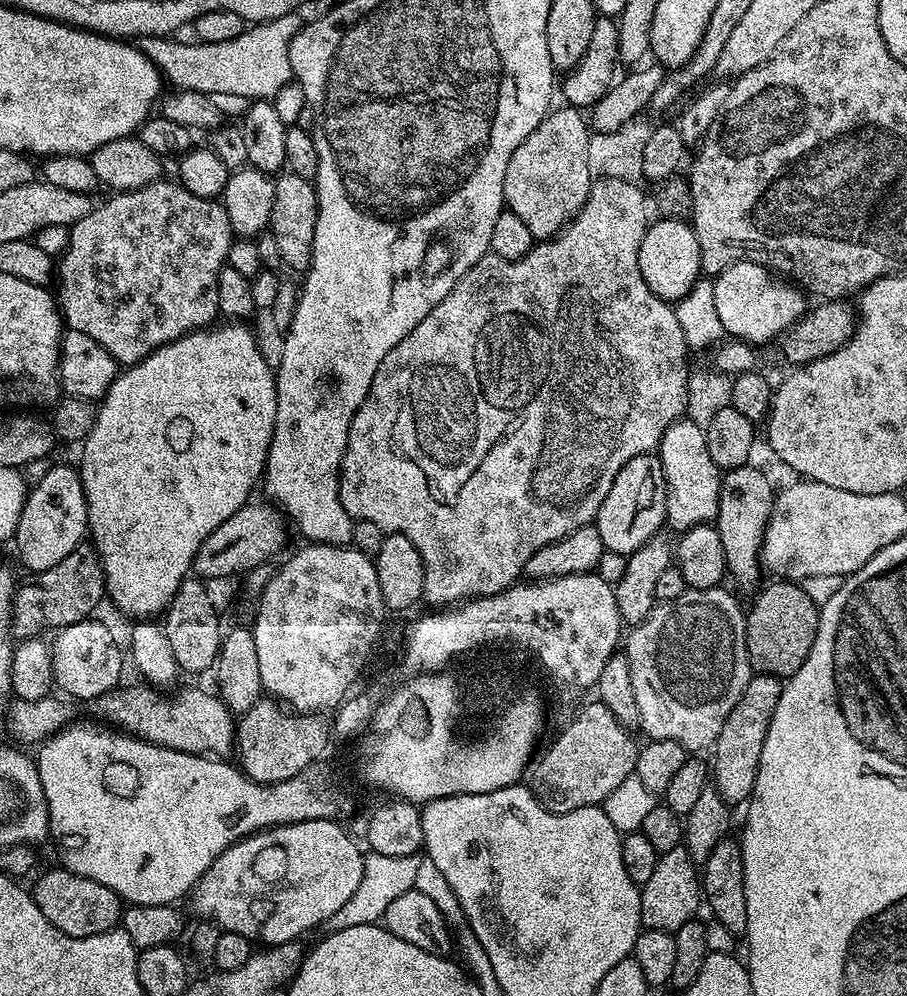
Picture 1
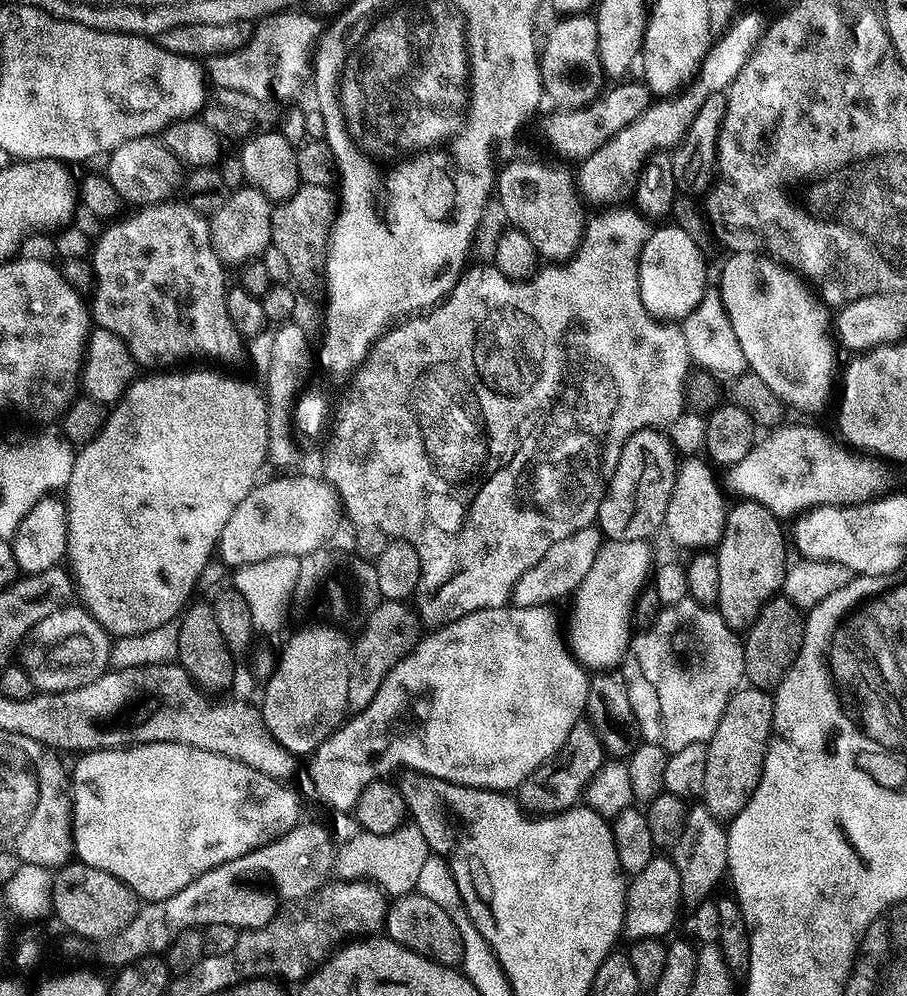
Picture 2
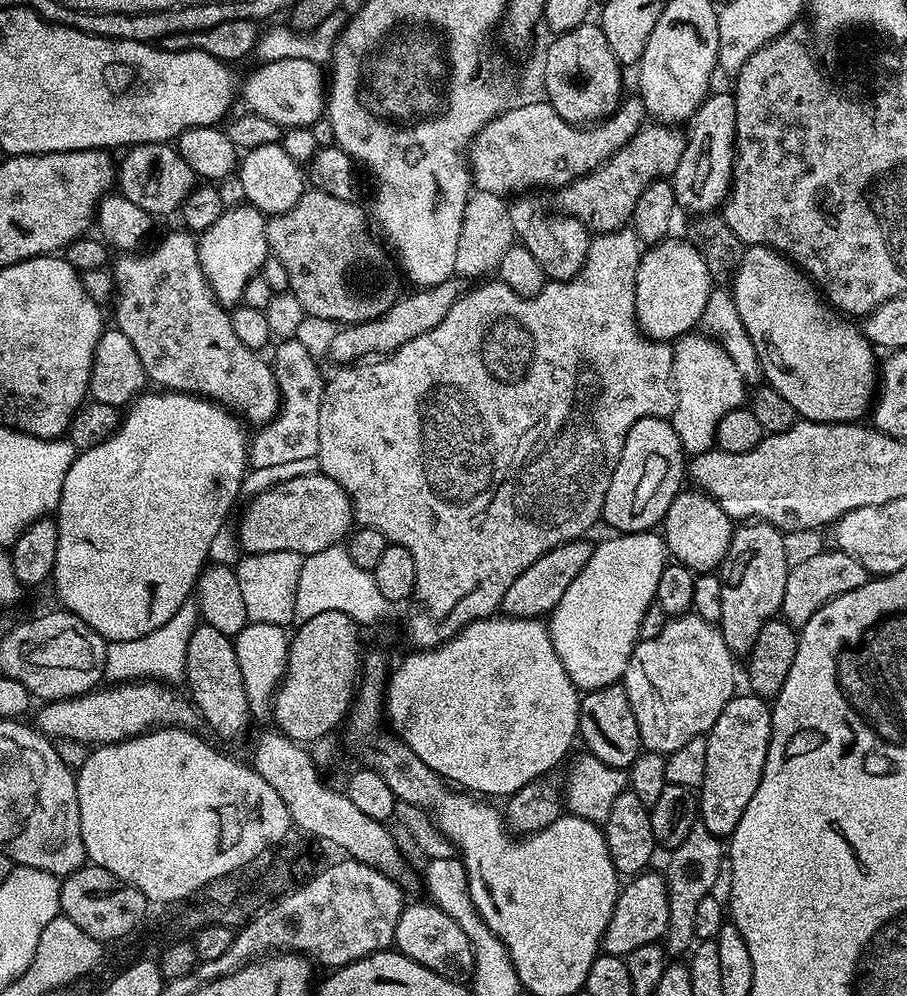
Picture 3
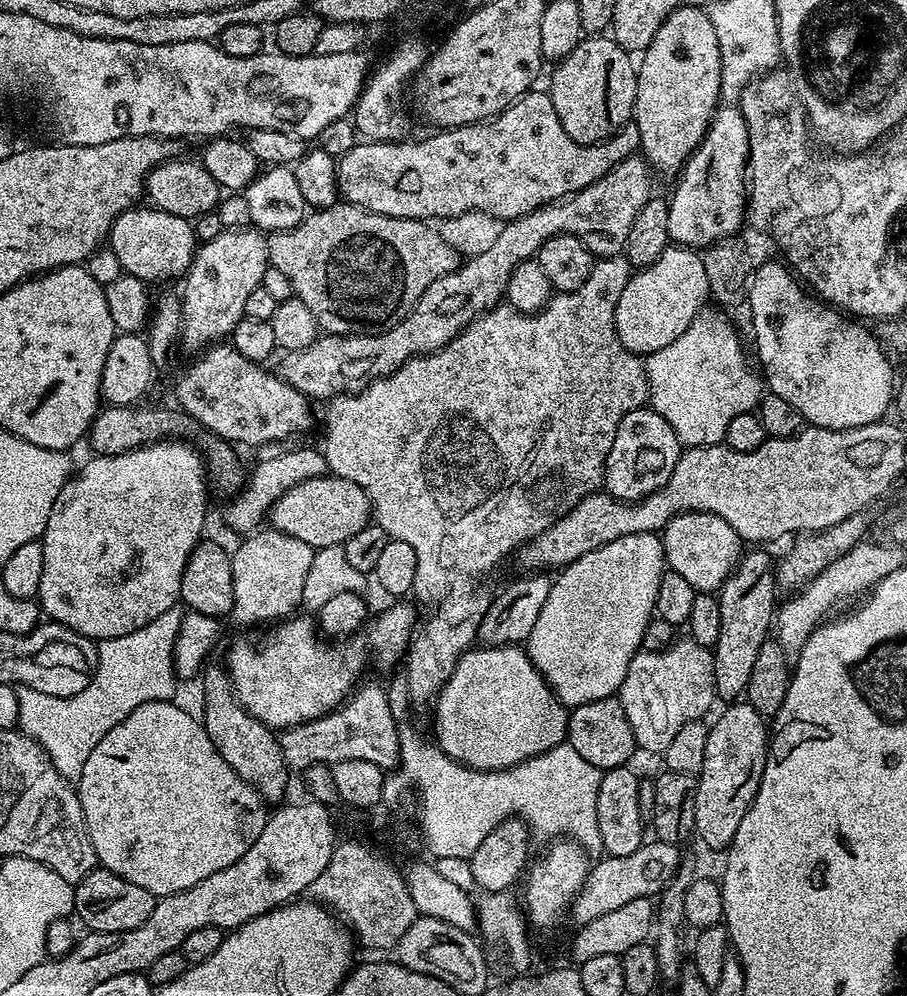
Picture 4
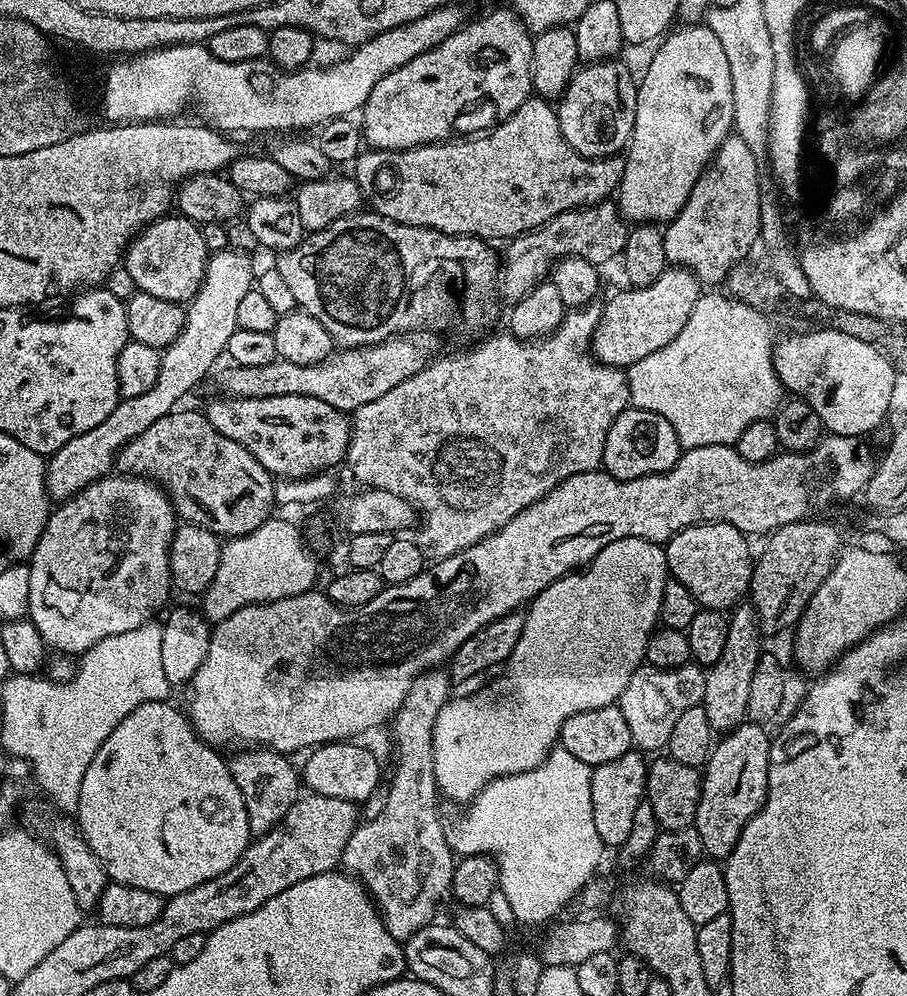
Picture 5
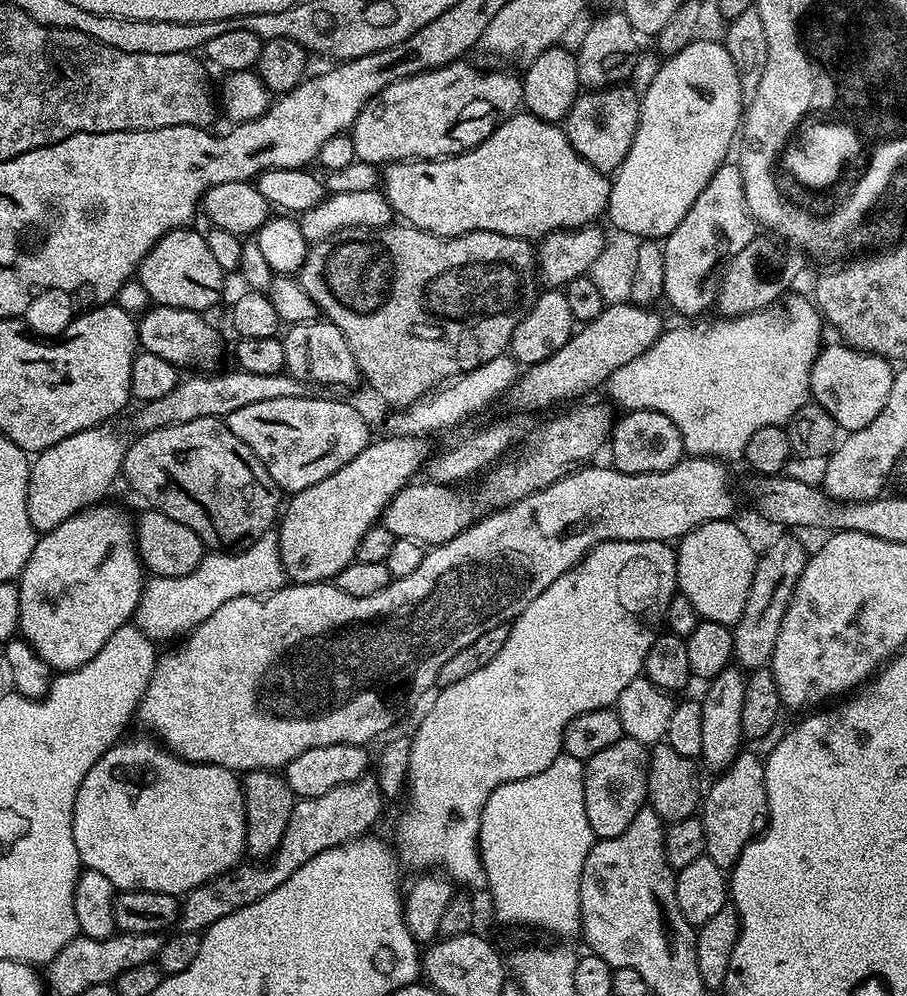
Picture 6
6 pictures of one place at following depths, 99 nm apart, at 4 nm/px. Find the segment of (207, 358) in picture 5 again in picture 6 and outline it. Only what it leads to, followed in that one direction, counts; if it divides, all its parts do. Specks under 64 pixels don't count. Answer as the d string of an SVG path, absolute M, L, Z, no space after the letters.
M111 423L87 428L39 453L29 467L27 513L37 533L56 529L66 519L103 501L116 476L123 471L126 440L112 429Z

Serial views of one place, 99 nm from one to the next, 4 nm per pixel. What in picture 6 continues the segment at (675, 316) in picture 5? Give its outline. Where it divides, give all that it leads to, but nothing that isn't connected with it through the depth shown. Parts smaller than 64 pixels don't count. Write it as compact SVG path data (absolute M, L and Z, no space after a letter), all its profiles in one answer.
M631 302L609 304L589 324L577 327L572 337L548 360L525 367L510 389L510 397L524 412L540 412L543 408L552 408L563 400L577 401L584 398L587 392L596 387L607 385L610 374L618 370L618 366L626 366L626 362L638 358L665 331L666 324L660 321L656 310Z

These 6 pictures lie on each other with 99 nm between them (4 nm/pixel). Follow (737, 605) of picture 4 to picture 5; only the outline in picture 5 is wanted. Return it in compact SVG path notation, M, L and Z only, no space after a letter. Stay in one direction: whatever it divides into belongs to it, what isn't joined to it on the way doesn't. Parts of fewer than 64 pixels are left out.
M744 602L731 609L728 616L728 633L726 647L716 664L711 665L706 672L706 694L704 709L706 718L710 718L713 733L732 732L739 724L748 720L746 702L750 698L750 682L754 678L754 666L758 666L758 658L762 651L760 645L762 629L760 619L756 617L756 609L751 603Z

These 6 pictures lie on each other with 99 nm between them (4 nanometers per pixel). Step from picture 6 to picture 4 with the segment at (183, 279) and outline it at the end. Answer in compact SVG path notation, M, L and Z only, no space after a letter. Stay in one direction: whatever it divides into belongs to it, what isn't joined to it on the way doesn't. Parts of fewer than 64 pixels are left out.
M151 206L140 207L127 208L113 222L112 229L108 231L107 247L111 248L114 254L118 254L118 262L122 262L125 273L139 280L153 282L152 280L164 280L167 276L183 277L187 273L189 266L191 266L198 247L193 221L186 218L178 218L174 214L166 214L160 208Z

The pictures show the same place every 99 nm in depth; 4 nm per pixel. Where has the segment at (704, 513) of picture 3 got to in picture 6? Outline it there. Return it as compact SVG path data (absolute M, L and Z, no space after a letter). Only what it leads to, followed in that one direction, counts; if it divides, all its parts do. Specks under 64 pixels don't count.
M735 519L711 520L698 525L685 536L680 537L675 545L676 553L676 587L679 595L690 598L694 610L701 620L718 622L734 626L746 610L746 598L750 594L750 582L754 582L754 570L758 559L758 548L748 541L748 536L735 524Z

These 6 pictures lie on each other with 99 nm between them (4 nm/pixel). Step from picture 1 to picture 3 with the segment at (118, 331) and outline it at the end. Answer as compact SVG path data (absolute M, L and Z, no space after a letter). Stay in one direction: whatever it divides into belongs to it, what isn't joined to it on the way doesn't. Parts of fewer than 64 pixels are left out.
M179 230L180 232L168 232L149 252L137 251L135 254L120 254L120 256L111 265L110 271L114 281L114 309L116 308L116 320L114 327L122 334L126 334L126 338L130 338L130 343L134 345L134 350L138 350L138 358L142 358L142 370L145 377L149 381L152 380L164 390L173 392L187 392L189 396L202 396L205 400L210 400L214 404L220 404L227 408L230 412L235 412L237 416L243 418L249 425L261 426L268 424L276 416L280 408L279 388L275 382L275 374L272 372L272 365L266 359L263 360L261 353L254 348L242 346L242 342L238 342L238 338L234 334L234 326L230 326L230 315L226 311L225 305L219 304L216 300L214 290L210 286L210 282L206 278L206 274L200 265L198 250L196 249L198 240L193 233L187 230Z

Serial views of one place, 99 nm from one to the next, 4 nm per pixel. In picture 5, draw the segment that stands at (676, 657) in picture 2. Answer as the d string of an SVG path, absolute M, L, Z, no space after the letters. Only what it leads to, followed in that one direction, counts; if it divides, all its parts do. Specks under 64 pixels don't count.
M695 662L683 664L674 670L647 666L636 668L618 701L622 715L626 718L626 726L630 726L633 745L645 753L652 752L655 748L663 749L678 723L678 717L686 709L703 704L705 694L706 672Z

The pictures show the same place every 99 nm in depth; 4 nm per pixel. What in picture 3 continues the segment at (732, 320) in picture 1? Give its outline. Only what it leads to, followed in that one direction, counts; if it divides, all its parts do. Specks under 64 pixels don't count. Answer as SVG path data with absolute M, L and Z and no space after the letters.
M766 244L747 245L740 253L740 264L736 268L736 275L730 281L730 291L734 302L738 306L742 326L746 326L746 330L750 334L750 342L754 342L754 350L758 354L763 379L774 390L778 390L778 394L782 394L782 398L786 398L786 402L790 402L790 406L794 406L797 417L816 420L820 424L847 424L859 421L861 419L860 415L864 411L865 415L873 407L874 397L878 392L878 360L876 364L875 354L877 355L877 353L874 351L873 344L865 338L863 331L857 325L855 328L854 325L847 324L847 322L852 322L845 319L837 309L828 303L827 299L818 291L817 285L803 271L798 270L787 256L777 252L775 248L768 247Z

